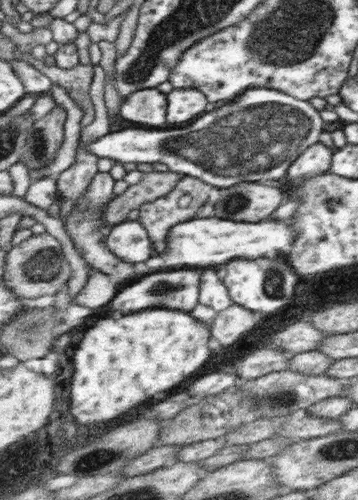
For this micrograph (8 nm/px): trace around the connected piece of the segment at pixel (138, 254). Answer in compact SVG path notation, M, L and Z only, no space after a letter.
M126 220L111 227L106 242L115 257L127 263L135 263L147 261L153 256L155 247L152 240L149 232L138 220Z

